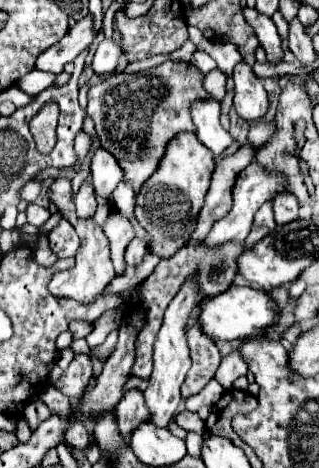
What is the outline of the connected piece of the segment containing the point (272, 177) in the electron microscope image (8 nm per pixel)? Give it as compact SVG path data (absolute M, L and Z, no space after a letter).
M250 163L238 177L236 177L236 183L234 183L234 189L232 189L232 209L228 211L226 217L218 219L214 223L214 227L210 229L208 237L206 237L206 245L208 247L220 247L228 241L244 241L252 229L252 219L256 215L256 211L260 209L260 205L264 201L268 201L270 197L274 197L276 193L284 191L284 179L280 173L276 171L266 171L262 165L258 163Z

